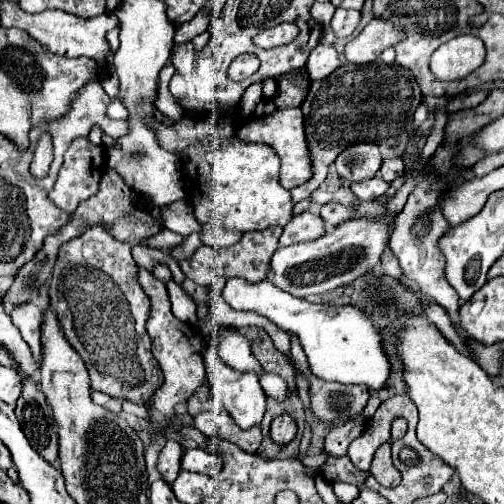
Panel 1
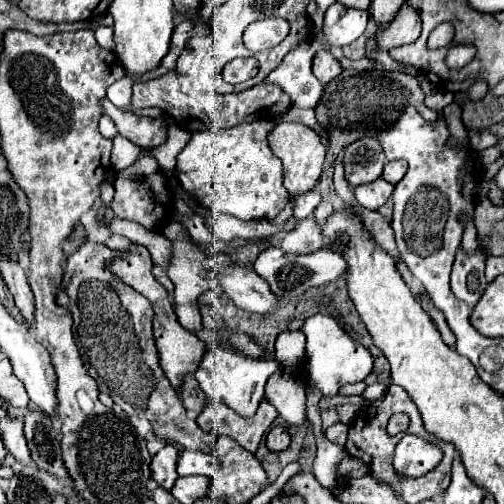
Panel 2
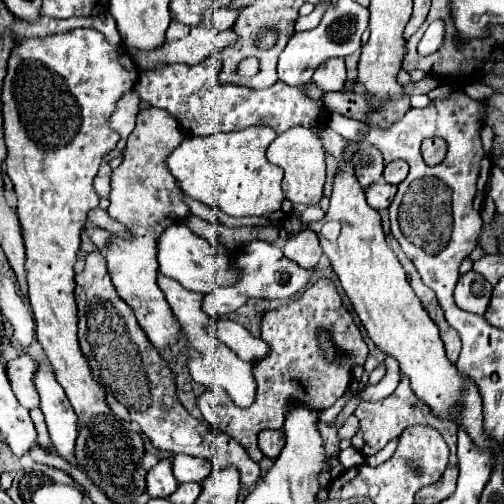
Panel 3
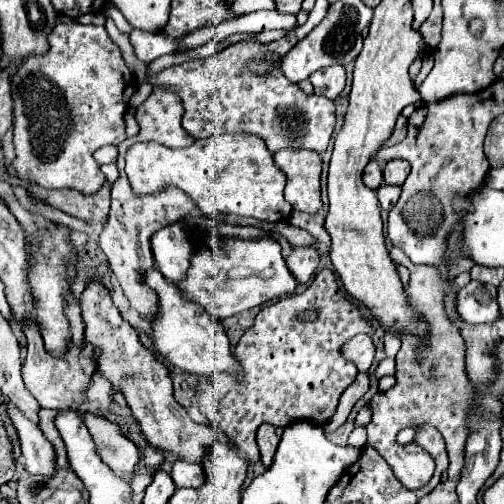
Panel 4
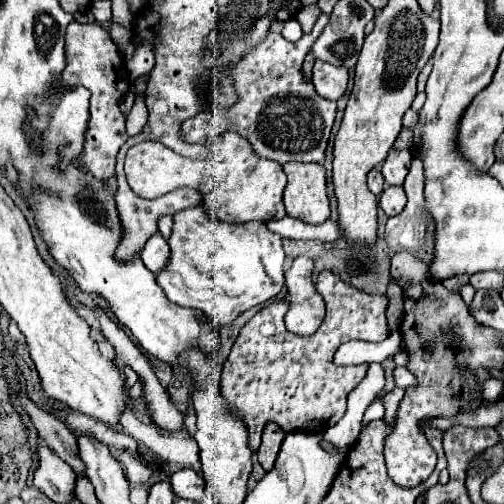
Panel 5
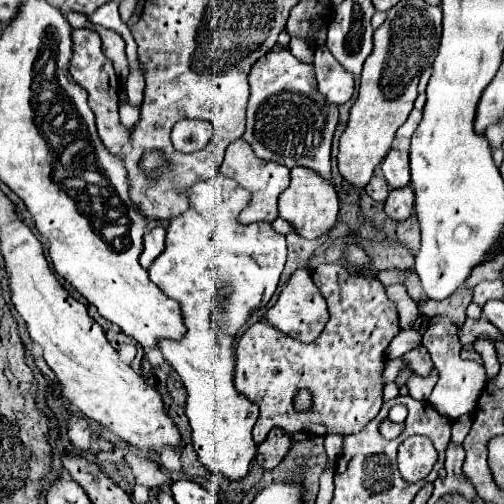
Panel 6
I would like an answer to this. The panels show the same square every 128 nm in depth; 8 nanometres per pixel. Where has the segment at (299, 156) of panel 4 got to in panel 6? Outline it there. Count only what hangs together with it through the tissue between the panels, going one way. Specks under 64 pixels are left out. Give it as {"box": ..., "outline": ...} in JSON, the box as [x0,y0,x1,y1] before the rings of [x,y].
{"box":[278,166,338,240],"outline":[[[296,166],[292,168],[292,182],[290,186],[280,194],[278,200],[278,214],[286,222],[294,226],[294,230],[308,240],[316,240],[330,232],[330,228],[336,224],[338,218],[338,194],[330,182],[326,182],[322,176],[318,176],[314,170]]]}

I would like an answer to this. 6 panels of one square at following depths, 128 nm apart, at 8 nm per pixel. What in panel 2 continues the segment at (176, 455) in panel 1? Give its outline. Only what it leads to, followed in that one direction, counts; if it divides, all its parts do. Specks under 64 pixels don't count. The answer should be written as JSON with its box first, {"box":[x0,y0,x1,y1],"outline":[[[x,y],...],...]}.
{"box":[150,444,178,490],"outline":[[[166,444],[150,462],[152,470],[152,480],[156,480],[158,486],[172,490],[178,474],[176,474],[176,460],[178,460],[178,450],[172,444]]]}

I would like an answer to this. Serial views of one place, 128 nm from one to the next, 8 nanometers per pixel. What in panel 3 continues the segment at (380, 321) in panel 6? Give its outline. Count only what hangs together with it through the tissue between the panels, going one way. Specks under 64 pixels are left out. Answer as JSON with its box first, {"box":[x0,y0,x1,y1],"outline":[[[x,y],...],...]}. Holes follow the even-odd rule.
{"box":[196,278,366,462],"outline":[[[328,278],[312,284],[298,300],[268,310],[262,318],[260,330],[260,338],[270,346],[270,350],[260,362],[254,364],[254,376],[258,384],[254,404],[250,408],[238,408],[230,402],[230,396],[222,388],[204,390],[196,400],[196,406],[210,428],[236,438],[254,462],[260,462],[264,458],[256,442],[258,432],[266,428],[282,428],[286,404],[304,404],[318,412],[330,408],[348,390],[352,382],[352,364],[366,362],[366,344],[362,340],[362,334],[352,314],[342,304],[334,282]],[[318,330],[328,332],[328,338],[338,346],[338,352],[340,356],[344,356],[344,360],[324,360],[324,354],[320,352]]]}

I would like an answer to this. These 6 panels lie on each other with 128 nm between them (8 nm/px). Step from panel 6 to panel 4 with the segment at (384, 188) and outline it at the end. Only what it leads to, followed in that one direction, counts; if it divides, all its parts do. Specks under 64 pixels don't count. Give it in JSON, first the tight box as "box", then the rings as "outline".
{"box":[364,160,382,190],"outline":[[[372,160],[366,168],[364,168],[364,184],[372,190],[376,190],[382,184],[382,170],[376,164],[376,160]]]}

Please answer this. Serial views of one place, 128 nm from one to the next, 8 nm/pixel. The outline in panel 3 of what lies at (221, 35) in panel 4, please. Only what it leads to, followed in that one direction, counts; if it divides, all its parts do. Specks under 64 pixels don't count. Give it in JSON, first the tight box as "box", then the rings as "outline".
{"box":[294,4,328,32],"outline":[[[326,4],[326,6],[318,6],[318,8],[314,8],[314,12],[312,12],[312,14],[308,14],[308,16],[300,16],[300,18],[294,22],[294,32],[316,28],[316,26],[320,24],[322,14],[324,14],[324,10],[326,10],[326,8],[328,8],[328,4]]]}

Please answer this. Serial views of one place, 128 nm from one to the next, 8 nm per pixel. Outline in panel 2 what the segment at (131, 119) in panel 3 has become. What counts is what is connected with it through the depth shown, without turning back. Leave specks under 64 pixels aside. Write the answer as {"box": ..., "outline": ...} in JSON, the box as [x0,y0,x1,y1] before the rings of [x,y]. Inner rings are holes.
{"box":[100,78,132,138],"outline":[[[122,78],[122,80],[118,80],[116,84],[112,84],[110,88],[108,88],[108,100],[116,106],[116,108],[120,108],[120,110],[130,110],[130,98],[132,98],[132,78]],[[102,116],[102,118],[100,118],[100,134],[106,136],[106,138],[118,136],[118,128],[114,126],[114,122],[112,122],[108,116]]]}

